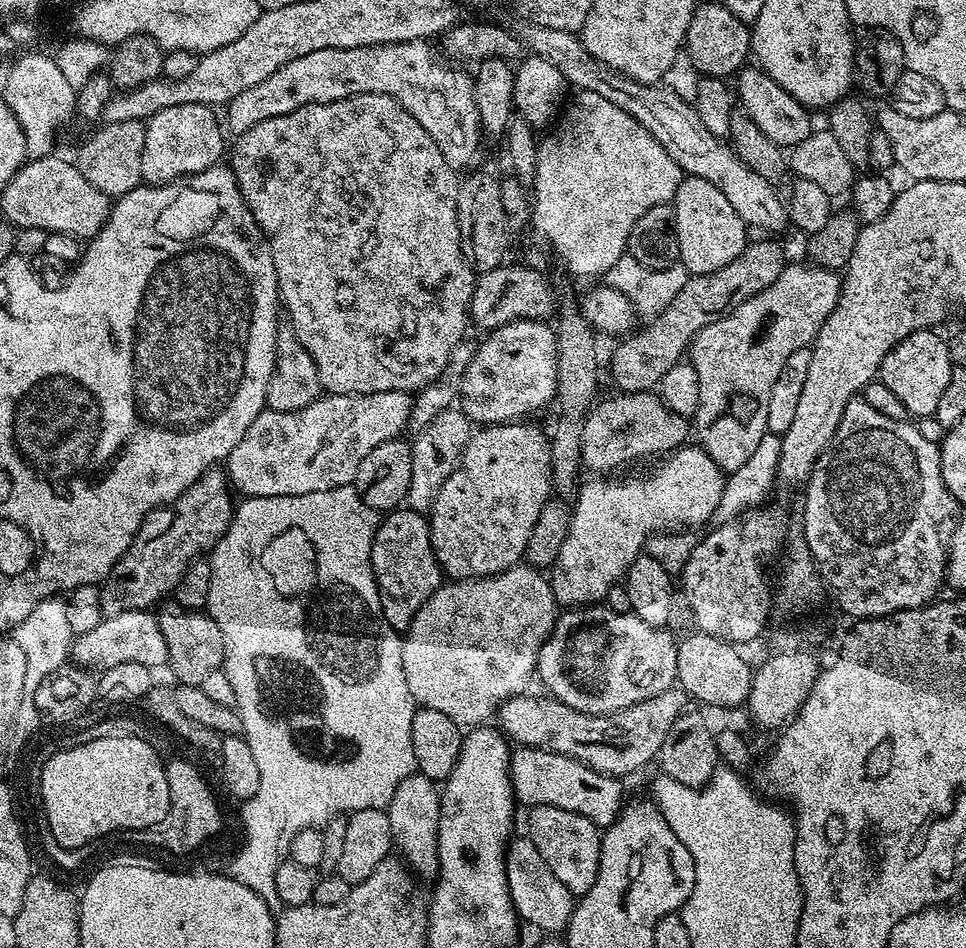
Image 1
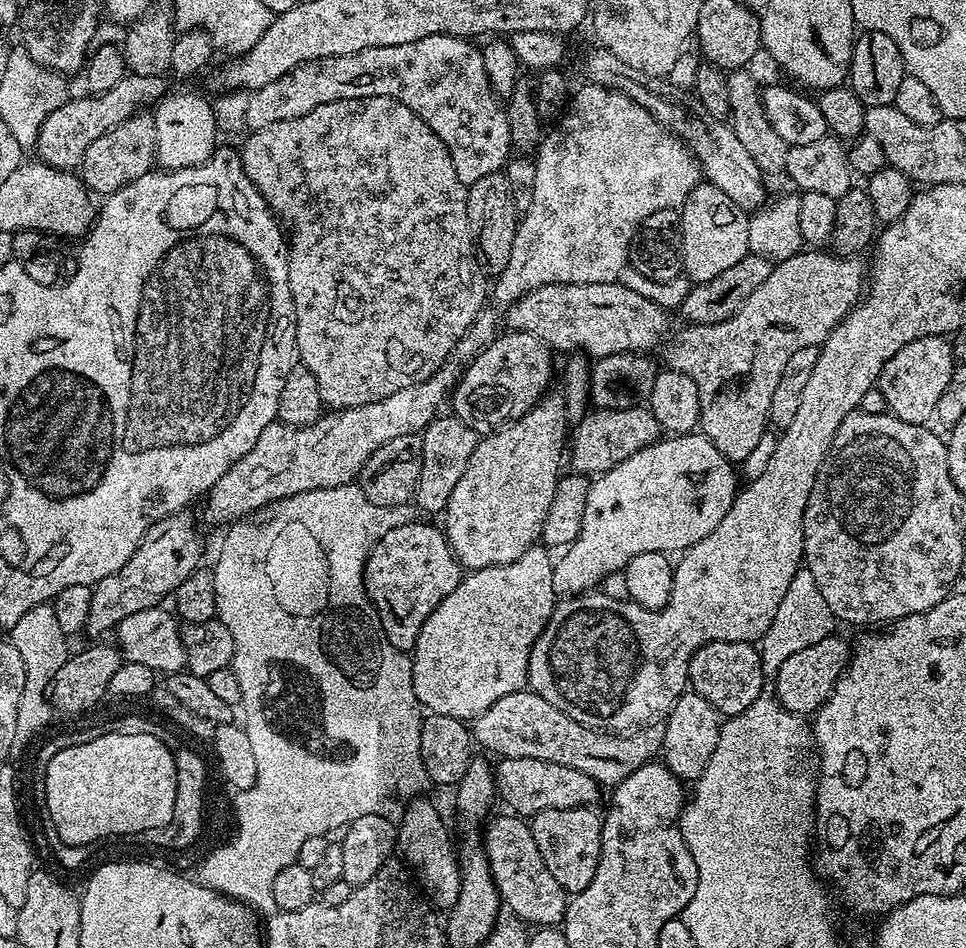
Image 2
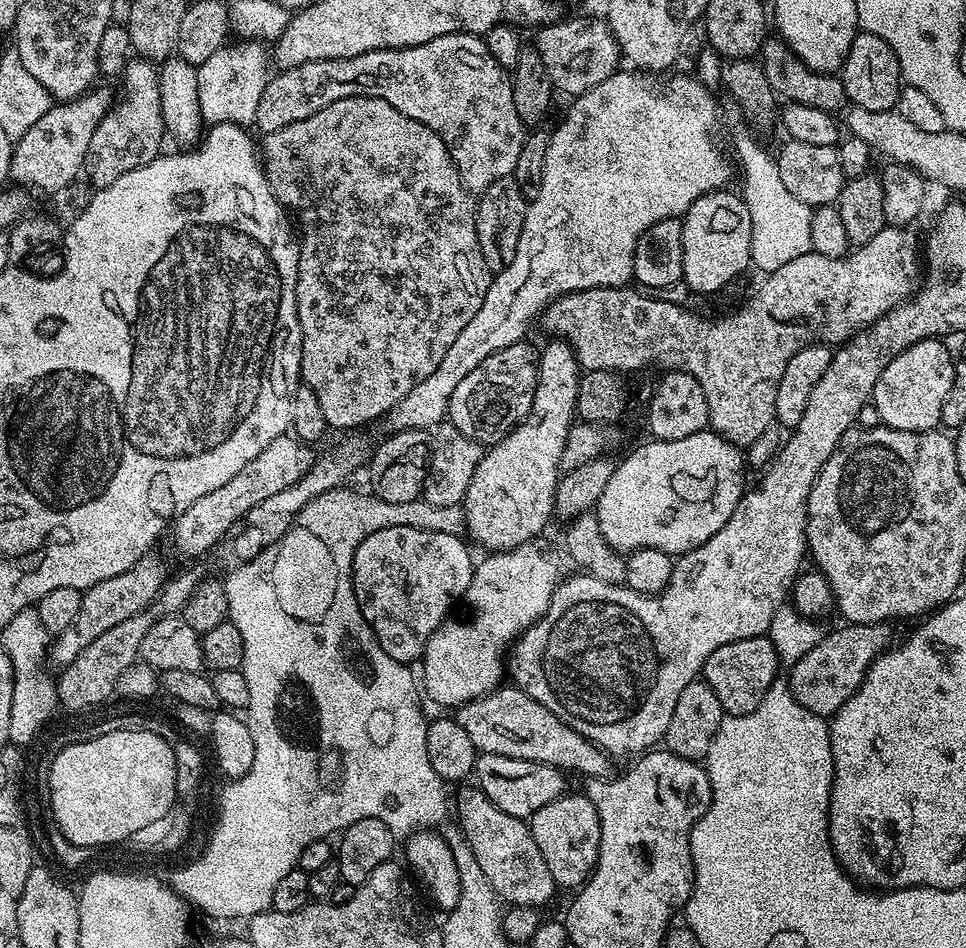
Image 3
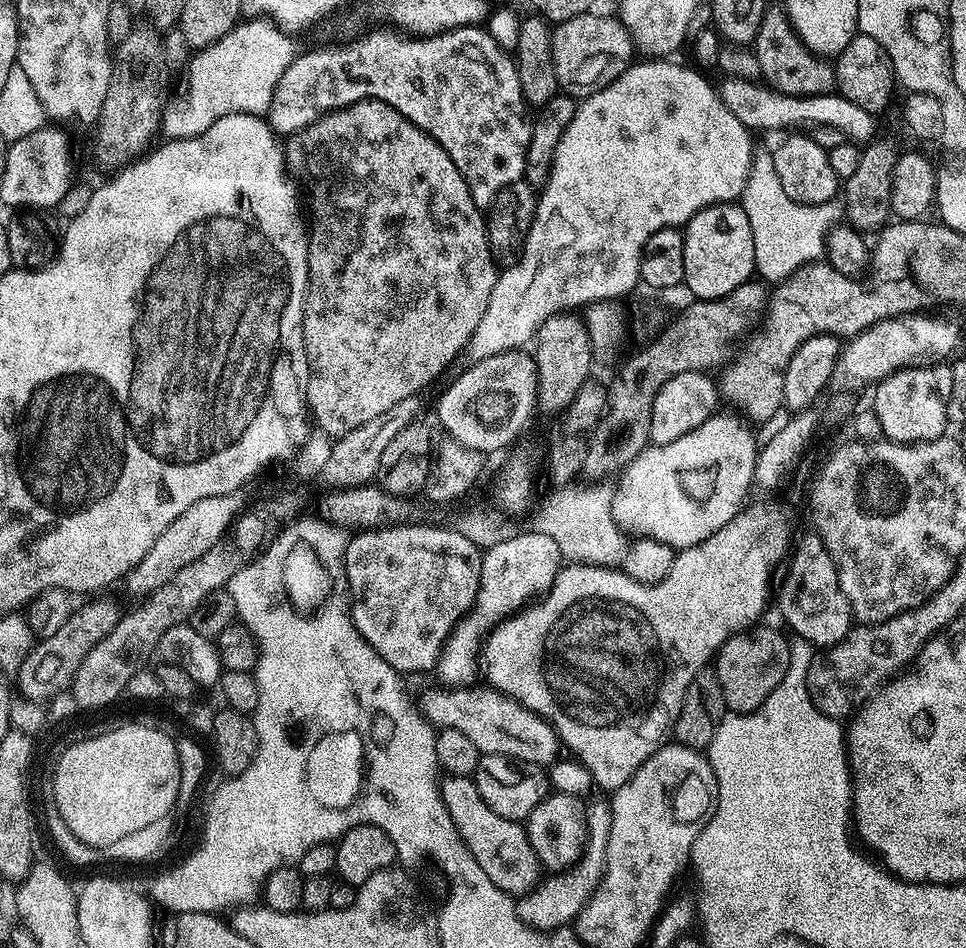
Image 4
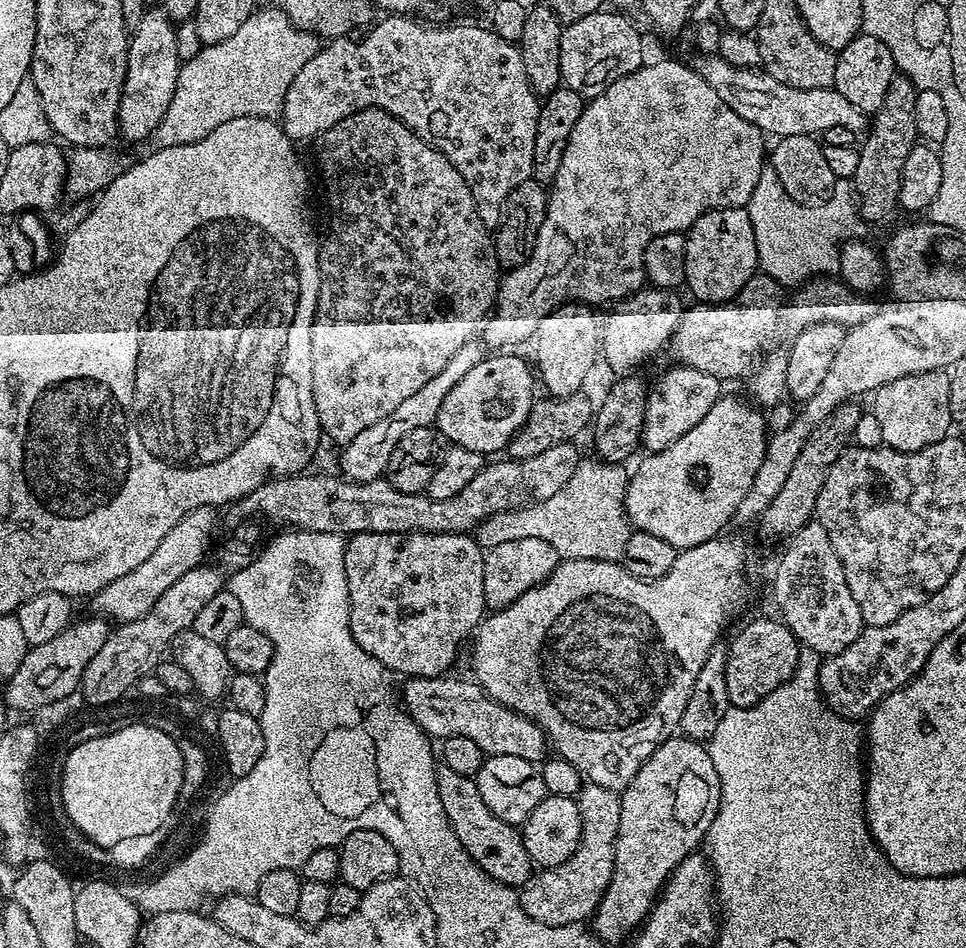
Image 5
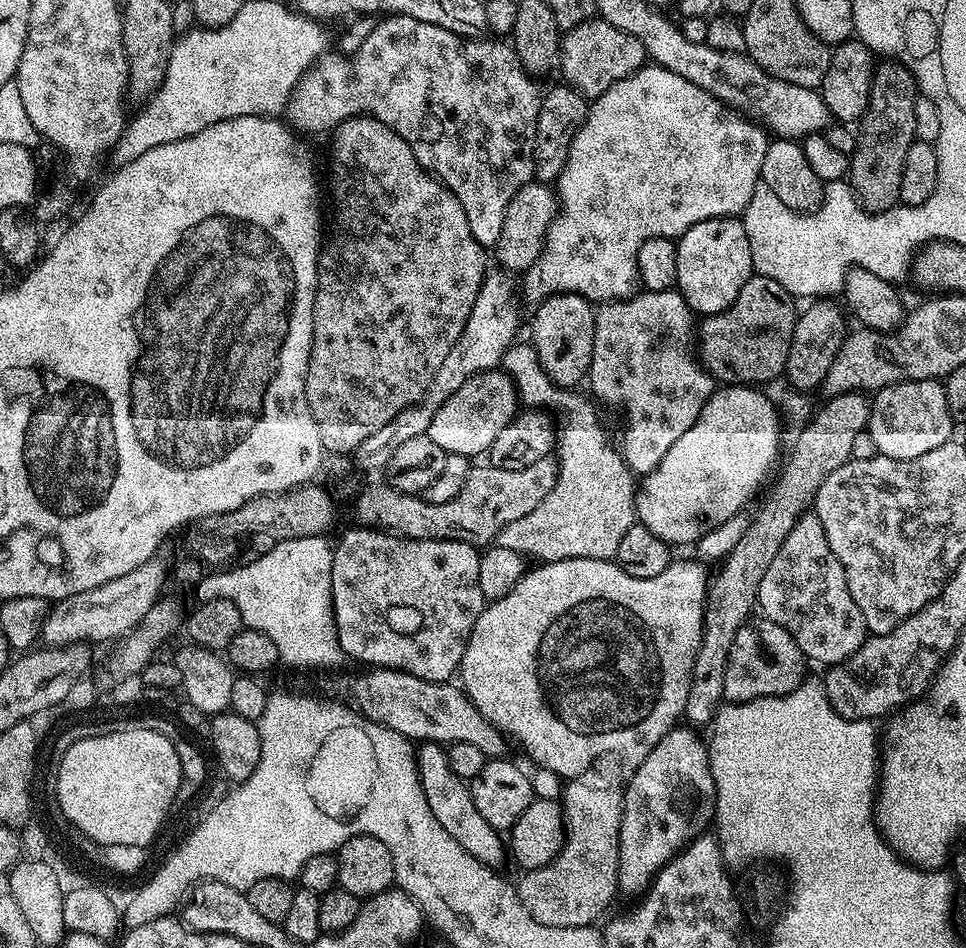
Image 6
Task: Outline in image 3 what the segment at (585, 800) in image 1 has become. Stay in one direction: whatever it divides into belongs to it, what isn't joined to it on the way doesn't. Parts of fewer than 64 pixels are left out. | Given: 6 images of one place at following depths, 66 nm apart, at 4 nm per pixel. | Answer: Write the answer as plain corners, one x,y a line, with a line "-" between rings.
489,752
477,755
474,769
475,783
486,794
486,798
490,798
498,810
506,810
506,814
521,818
532,817
538,810
542,810
542,806
546,806
546,802
554,802
559,796
565,795
564,779
565,773
549,764
506,758

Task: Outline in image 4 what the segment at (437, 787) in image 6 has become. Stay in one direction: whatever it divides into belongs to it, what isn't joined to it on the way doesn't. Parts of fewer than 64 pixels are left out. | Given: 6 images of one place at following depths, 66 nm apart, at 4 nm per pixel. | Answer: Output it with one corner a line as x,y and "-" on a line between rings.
445,775
440,782
440,793
442,802
446,802
446,810
450,810
450,818
454,818
454,826
462,842
466,842
470,854
474,854
474,862
482,866
498,890
519,898
540,883
542,865
538,854
534,854
534,846
530,846
527,827
519,820
507,820
502,818
502,814
494,814
494,810
482,802
482,794
478,794
478,786
472,776

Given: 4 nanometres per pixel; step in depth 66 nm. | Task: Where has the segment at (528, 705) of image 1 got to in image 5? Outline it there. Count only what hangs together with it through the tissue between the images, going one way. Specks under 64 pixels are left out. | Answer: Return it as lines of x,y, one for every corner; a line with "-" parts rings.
452,674
443,676
413,676
405,679
404,692
402,688
402,707
412,721
428,735
429,738
443,738
446,736
461,736
478,742
480,749
489,756
498,754
510,754
514,758
526,758
537,762
545,759
544,744
546,748
546,733
539,724
536,724
528,716
522,715
515,708
500,704
492,696
489,696
479,684
468,680
455,680

